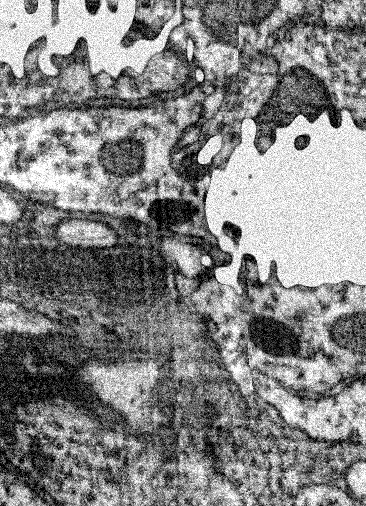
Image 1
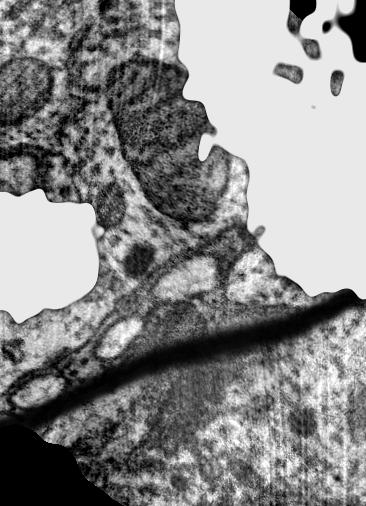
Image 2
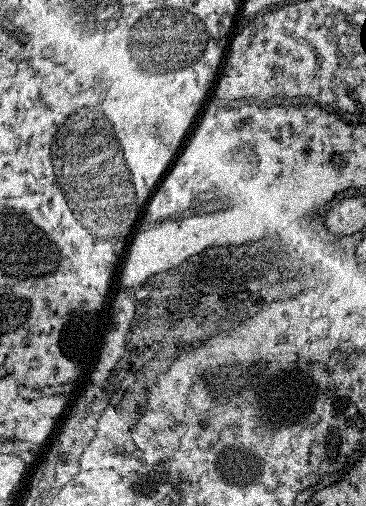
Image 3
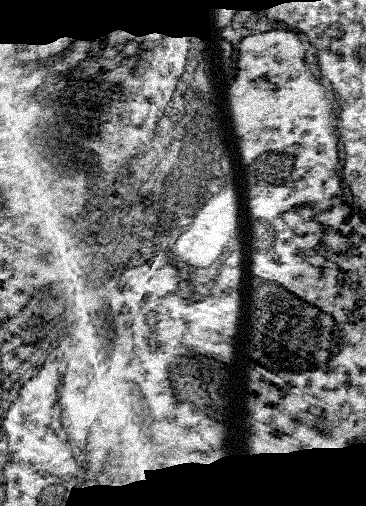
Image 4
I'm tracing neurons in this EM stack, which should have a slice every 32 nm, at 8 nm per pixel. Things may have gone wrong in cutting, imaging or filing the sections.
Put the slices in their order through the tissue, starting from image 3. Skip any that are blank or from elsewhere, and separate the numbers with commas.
3, 4, 2, 1

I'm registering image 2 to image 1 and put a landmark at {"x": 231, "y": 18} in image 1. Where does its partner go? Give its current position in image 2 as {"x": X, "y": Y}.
{"x": 7, "y": 101}

